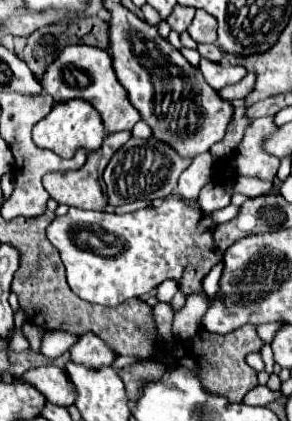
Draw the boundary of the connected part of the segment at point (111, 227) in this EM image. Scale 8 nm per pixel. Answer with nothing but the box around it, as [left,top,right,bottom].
[47,194,223,306]

